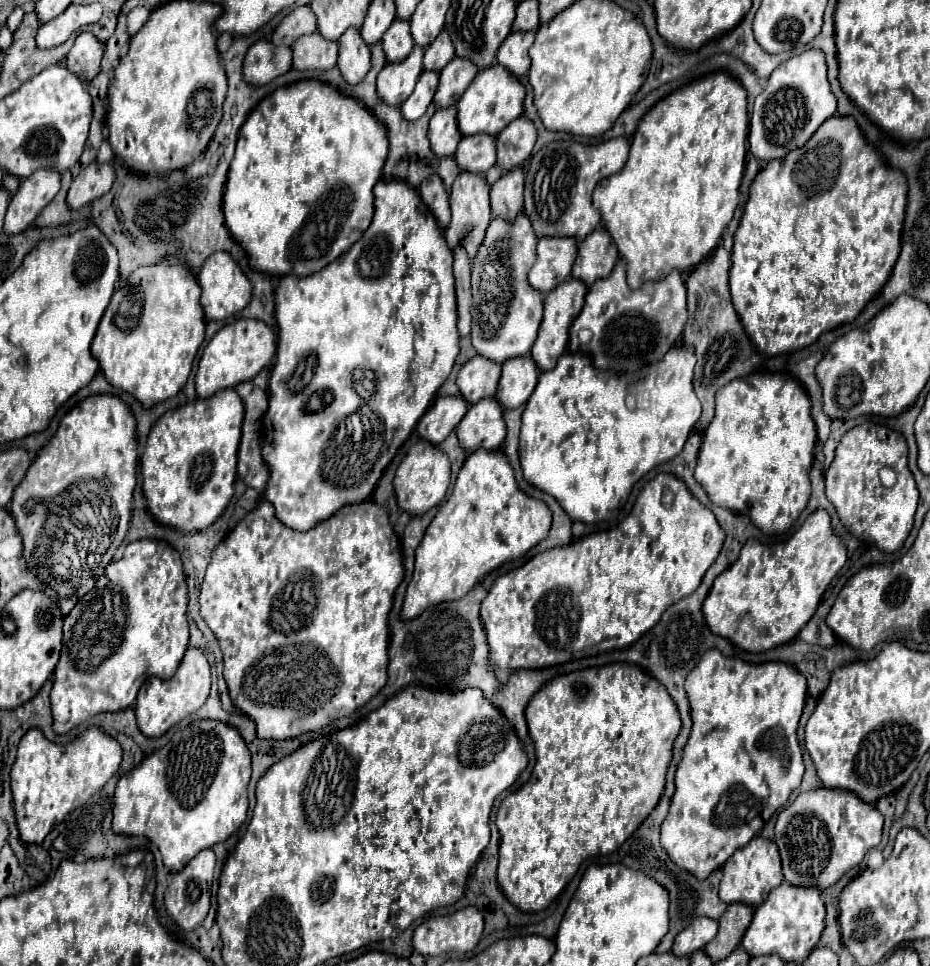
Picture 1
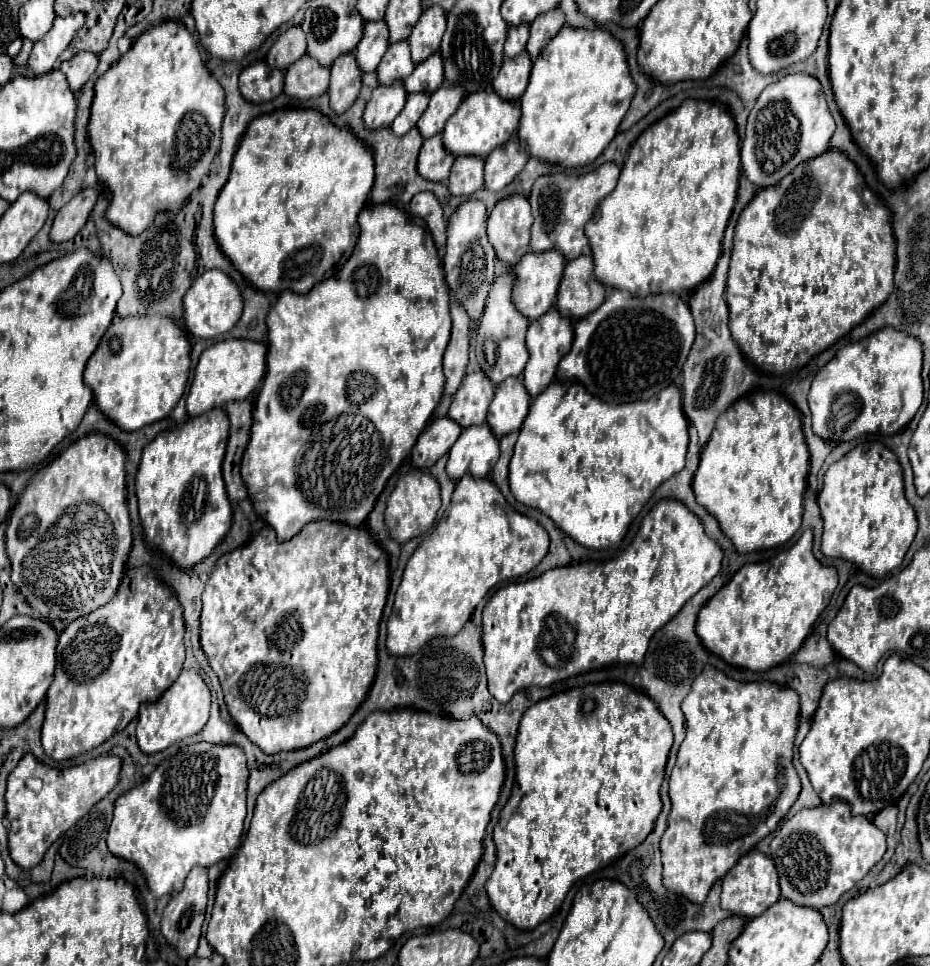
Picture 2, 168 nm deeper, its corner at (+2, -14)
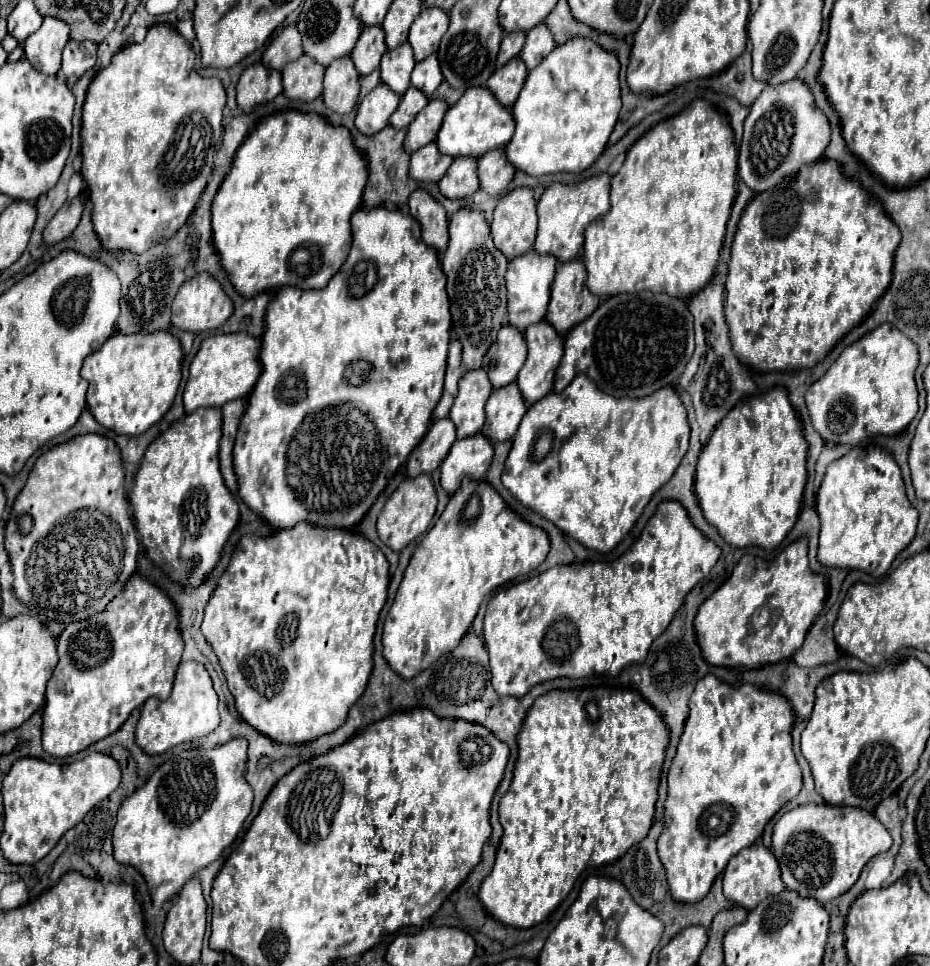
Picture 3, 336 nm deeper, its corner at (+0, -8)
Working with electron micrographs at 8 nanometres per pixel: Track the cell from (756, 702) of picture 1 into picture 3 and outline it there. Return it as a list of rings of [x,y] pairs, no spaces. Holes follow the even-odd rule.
[[[707,675],[695,685],[689,701],[687,725],[667,777],[665,829],[657,841],[657,851],[667,871],[669,891],[677,903],[701,901],[727,861],[737,851],[751,847],[761,837],[771,817],[801,791],[801,769],[791,745],[793,721],[795,715],[791,713],[791,705],[787,705],[785,697],[779,693],[767,693],[755,685],[733,687],[719,681],[715,675]]]

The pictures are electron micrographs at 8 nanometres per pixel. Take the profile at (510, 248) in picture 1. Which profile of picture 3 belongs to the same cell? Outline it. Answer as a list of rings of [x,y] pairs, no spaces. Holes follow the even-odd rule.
[[[505,325],[505,329],[499,331],[495,345],[491,345],[487,357],[483,359],[483,369],[487,371],[493,389],[513,383],[519,369],[523,367],[525,357],[527,345],[523,345],[523,333]]]

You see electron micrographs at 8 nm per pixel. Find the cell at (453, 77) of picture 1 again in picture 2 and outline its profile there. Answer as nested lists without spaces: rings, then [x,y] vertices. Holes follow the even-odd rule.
[[[441,85],[433,95],[431,95],[431,101],[429,101],[429,107],[425,109],[425,113],[421,115],[421,119],[417,121],[417,127],[423,135],[423,139],[435,135],[435,133],[441,133],[443,131],[443,125],[445,121],[457,111],[459,103],[463,101],[465,97],[465,91],[463,87],[457,87],[457,85]]]

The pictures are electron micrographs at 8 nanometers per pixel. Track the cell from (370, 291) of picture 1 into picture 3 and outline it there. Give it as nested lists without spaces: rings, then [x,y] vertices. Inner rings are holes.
[[[359,209],[351,217],[351,229],[353,229],[353,243],[347,261],[323,289],[301,291],[295,287],[281,287],[275,299],[267,307],[265,333],[259,351],[261,375],[253,393],[249,395],[245,415],[239,423],[239,433],[235,437],[235,449],[233,449],[233,469],[237,475],[239,497],[249,505],[249,509],[261,515],[275,529],[291,529],[299,521],[307,521],[315,527],[335,527],[335,529],[355,527],[369,511],[369,507],[375,503],[379,493],[385,489],[391,475],[407,461],[409,453],[415,449],[415,445],[419,445],[419,441],[427,433],[431,425],[433,407],[439,403],[439,397],[443,393],[451,313],[449,313],[449,301],[445,291],[447,277],[443,277],[437,251],[421,239],[419,221],[415,221],[415,217],[403,211]]]

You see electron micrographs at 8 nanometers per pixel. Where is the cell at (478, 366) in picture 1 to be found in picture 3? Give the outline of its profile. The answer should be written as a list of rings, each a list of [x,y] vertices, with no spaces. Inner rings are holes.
[[[483,369],[467,371],[459,381],[459,395],[451,407],[449,419],[457,427],[457,439],[473,437],[485,421],[485,403],[491,395],[491,383]]]

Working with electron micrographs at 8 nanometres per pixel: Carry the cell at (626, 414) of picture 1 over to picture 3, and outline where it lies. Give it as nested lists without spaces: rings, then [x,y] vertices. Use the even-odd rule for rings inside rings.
[[[577,375],[571,385],[563,391],[563,393],[549,393],[543,401],[537,401],[535,405],[531,405],[517,429],[517,435],[513,439],[513,447],[511,447],[511,453],[505,461],[505,471],[503,471],[503,485],[509,489],[509,493],[519,499],[525,507],[529,507],[531,511],[539,513],[541,517],[545,517],[547,521],[551,521],[561,533],[573,537],[575,541],[579,541],[581,545],[585,545],[587,549],[595,549],[595,551],[601,551],[601,553],[607,553],[611,551],[627,533],[629,529],[635,525],[635,521],[641,517],[645,505],[651,501],[653,493],[659,491],[675,473],[675,469],[679,467],[683,455],[687,453],[687,447],[689,447],[689,423],[687,423],[687,413],[685,413],[685,407],[679,399],[679,395],[675,393],[673,387],[663,387],[663,389],[657,389],[651,397],[641,397],[641,399],[635,399],[635,401],[627,401],[627,399],[617,399],[617,397],[611,397],[607,393],[603,393],[601,389],[597,389],[597,385],[587,377],[587,375]]]

